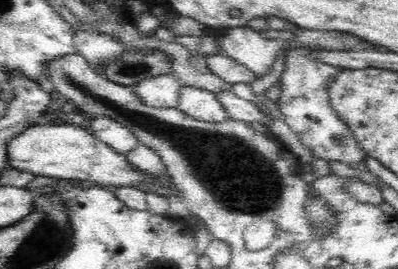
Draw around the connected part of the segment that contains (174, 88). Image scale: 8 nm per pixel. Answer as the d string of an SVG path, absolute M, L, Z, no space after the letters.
M161 75L143 79L139 84L130 87L145 105L149 107L177 108L179 91L183 89L175 75Z

